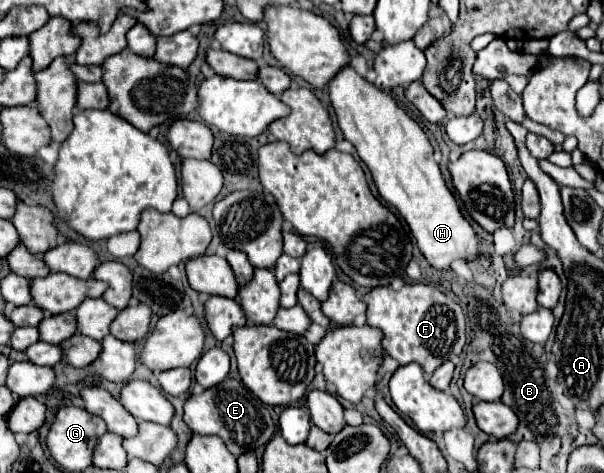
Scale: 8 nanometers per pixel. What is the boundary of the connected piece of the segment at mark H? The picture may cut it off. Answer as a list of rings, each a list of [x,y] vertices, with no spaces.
[[[350,64],[328,82],[328,94],[344,138],[354,144],[360,160],[368,166],[380,196],[408,222],[410,232],[430,266],[448,270],[456,258],[476,258],[476,232],[462,216],[454,194],[446,186],[424,130],[394,102],[390,94],[364,80]]]

